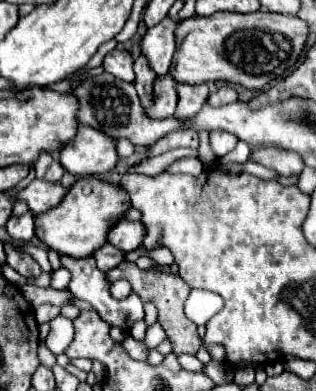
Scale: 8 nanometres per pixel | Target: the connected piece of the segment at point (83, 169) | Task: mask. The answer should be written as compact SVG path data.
M81 125L79 137L75 137L75 141L71 141L71 145L59 153L59 159L69 173L77 177L91 177L113 171L117 167L119 155L111 137Z

